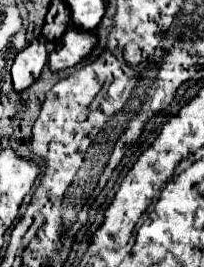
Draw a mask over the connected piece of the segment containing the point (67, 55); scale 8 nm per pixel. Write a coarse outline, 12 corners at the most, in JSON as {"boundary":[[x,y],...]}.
{"boundary":[[69,29],[49,53],[49,69],[77,65],[95,33]]}

